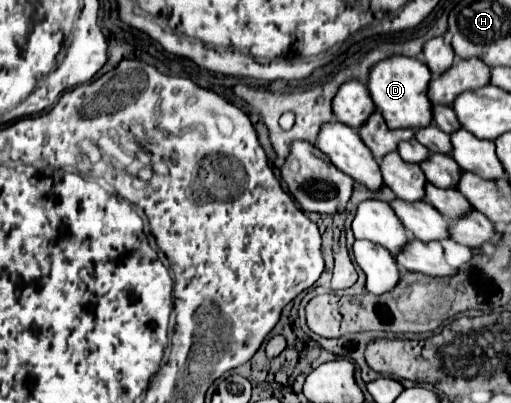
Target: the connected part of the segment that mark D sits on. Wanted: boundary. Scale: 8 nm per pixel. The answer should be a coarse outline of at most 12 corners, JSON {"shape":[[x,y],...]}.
{"shape":[[388,56],[366,88],[388,128],[432,122],[432,74],[422,60]]}

